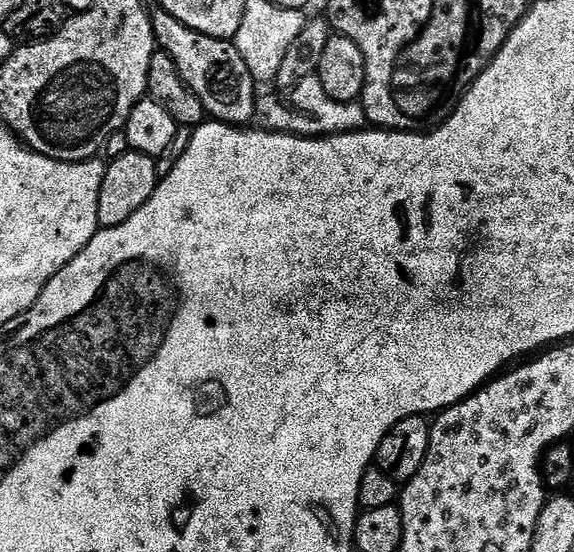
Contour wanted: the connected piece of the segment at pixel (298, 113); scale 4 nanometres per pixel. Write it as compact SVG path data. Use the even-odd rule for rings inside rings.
M318 75L297 82L293 89L284 91L278 100L275 96L260 95L255 101L254 123L269 132L287 132L291 136L335 136L339 132L357 132L368 127L367 115L359 102L333 102L321 87Z

